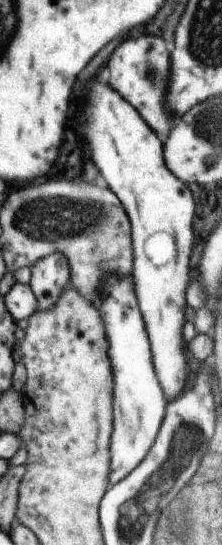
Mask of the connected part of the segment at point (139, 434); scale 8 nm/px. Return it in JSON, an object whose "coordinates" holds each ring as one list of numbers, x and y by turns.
{"coordinates":[[109,278,101,290,99,308,108,342,109,358,113,366,114,399,113,432,110,444,110,482,115,484,125,478,145,458,153,446,162,425,168,400,151,362,152,352,145,332,145,322,137,306,133,278]]}

